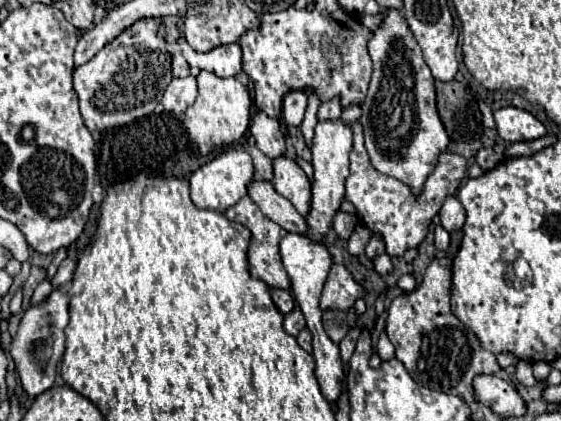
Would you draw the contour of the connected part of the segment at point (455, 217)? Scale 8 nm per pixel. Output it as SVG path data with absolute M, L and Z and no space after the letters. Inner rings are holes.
M447 196L441 210L439 210L439 218L441 218L441 226L447 232L459 230L465 224L465 208L461 206L461 202L457 200L457 196Z

